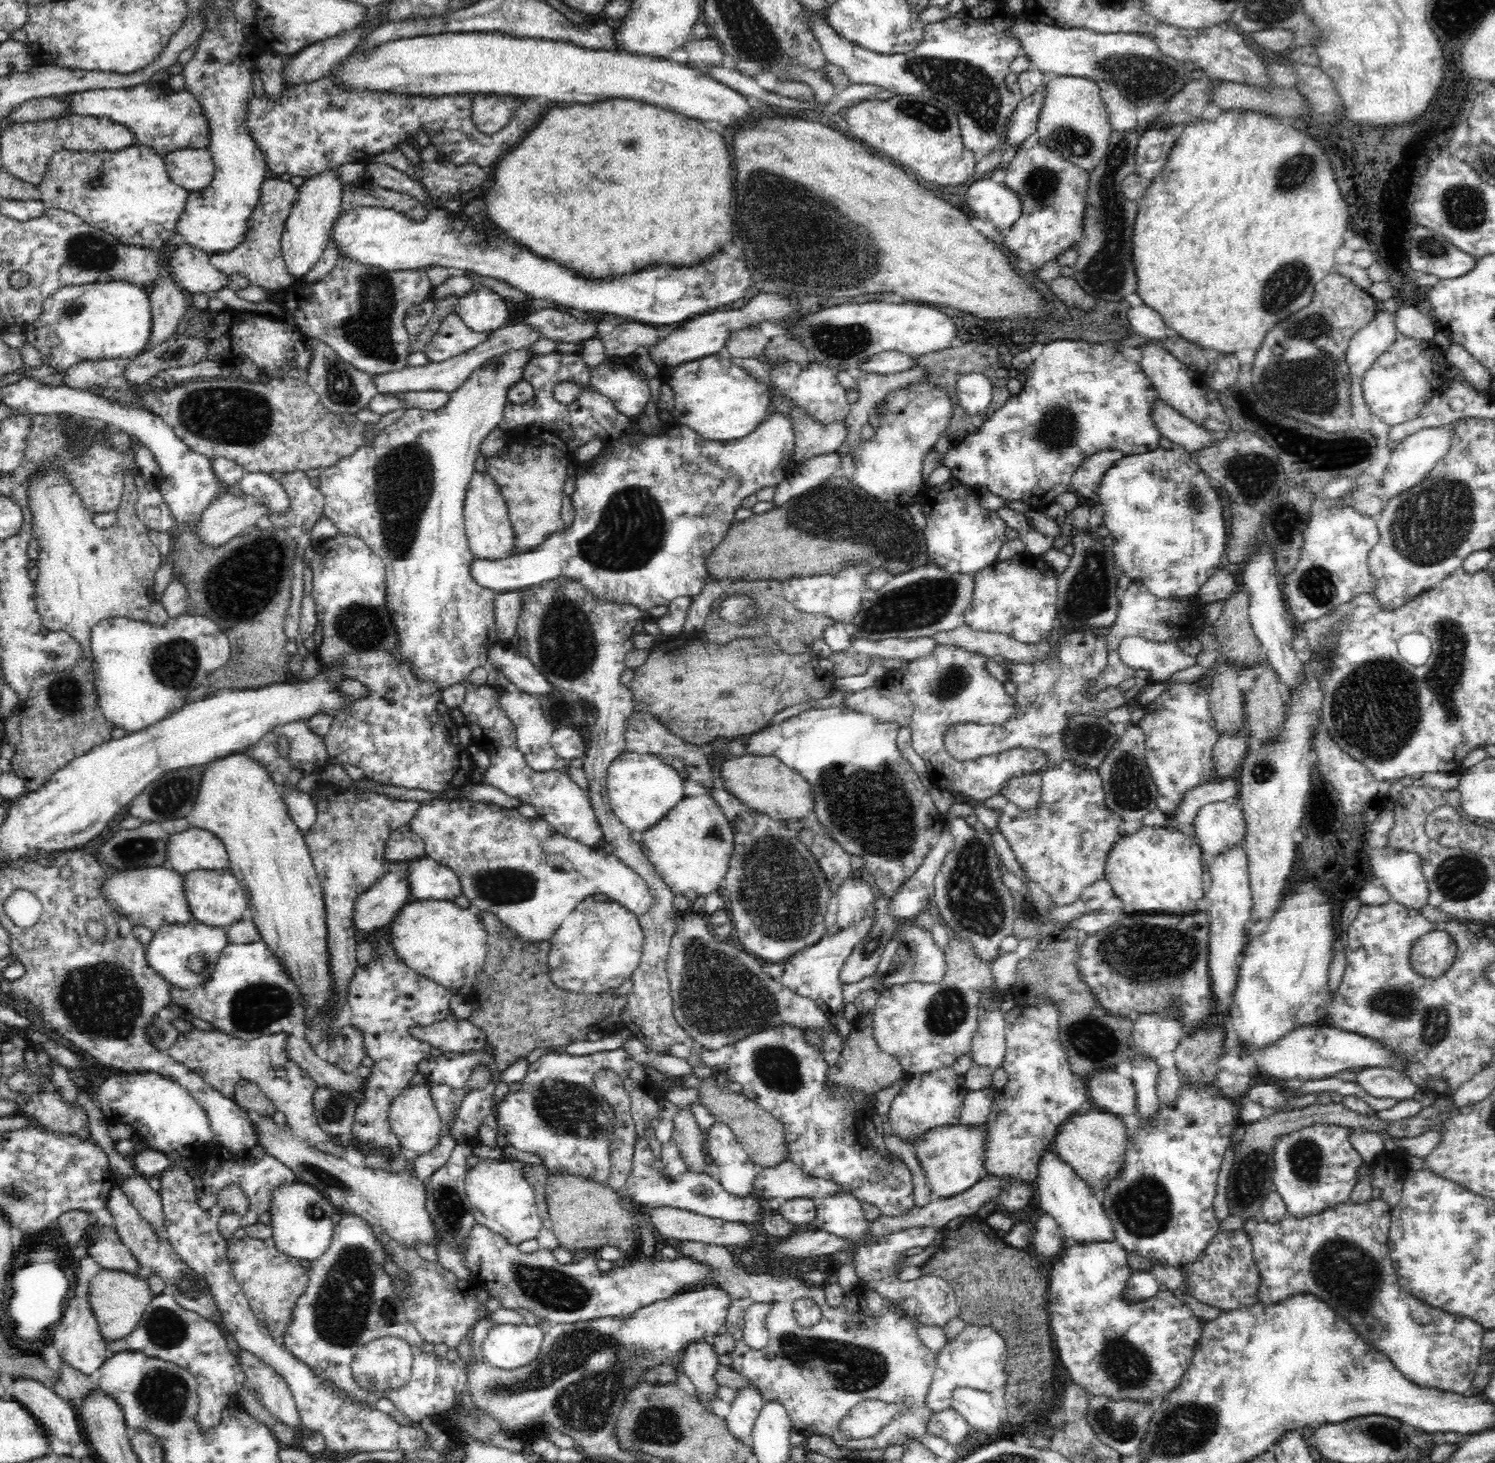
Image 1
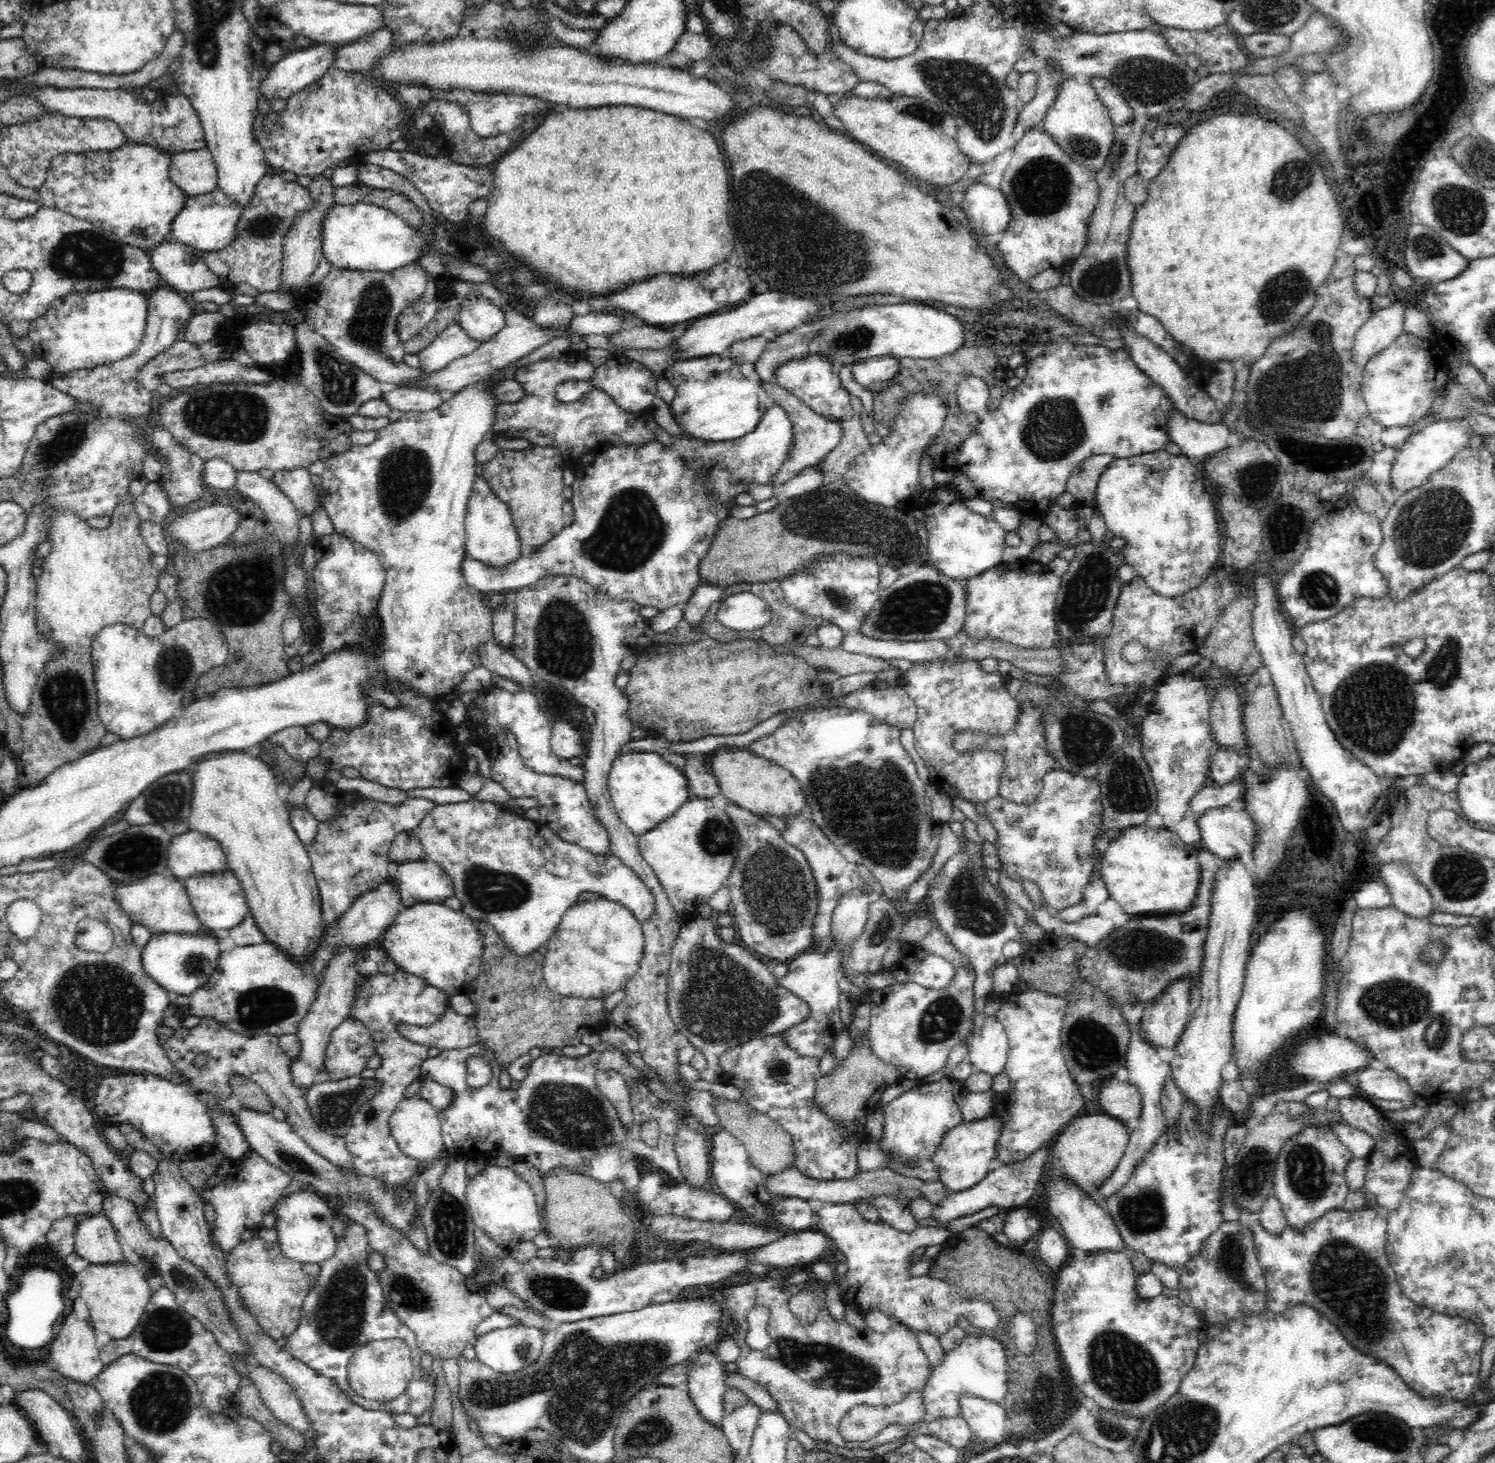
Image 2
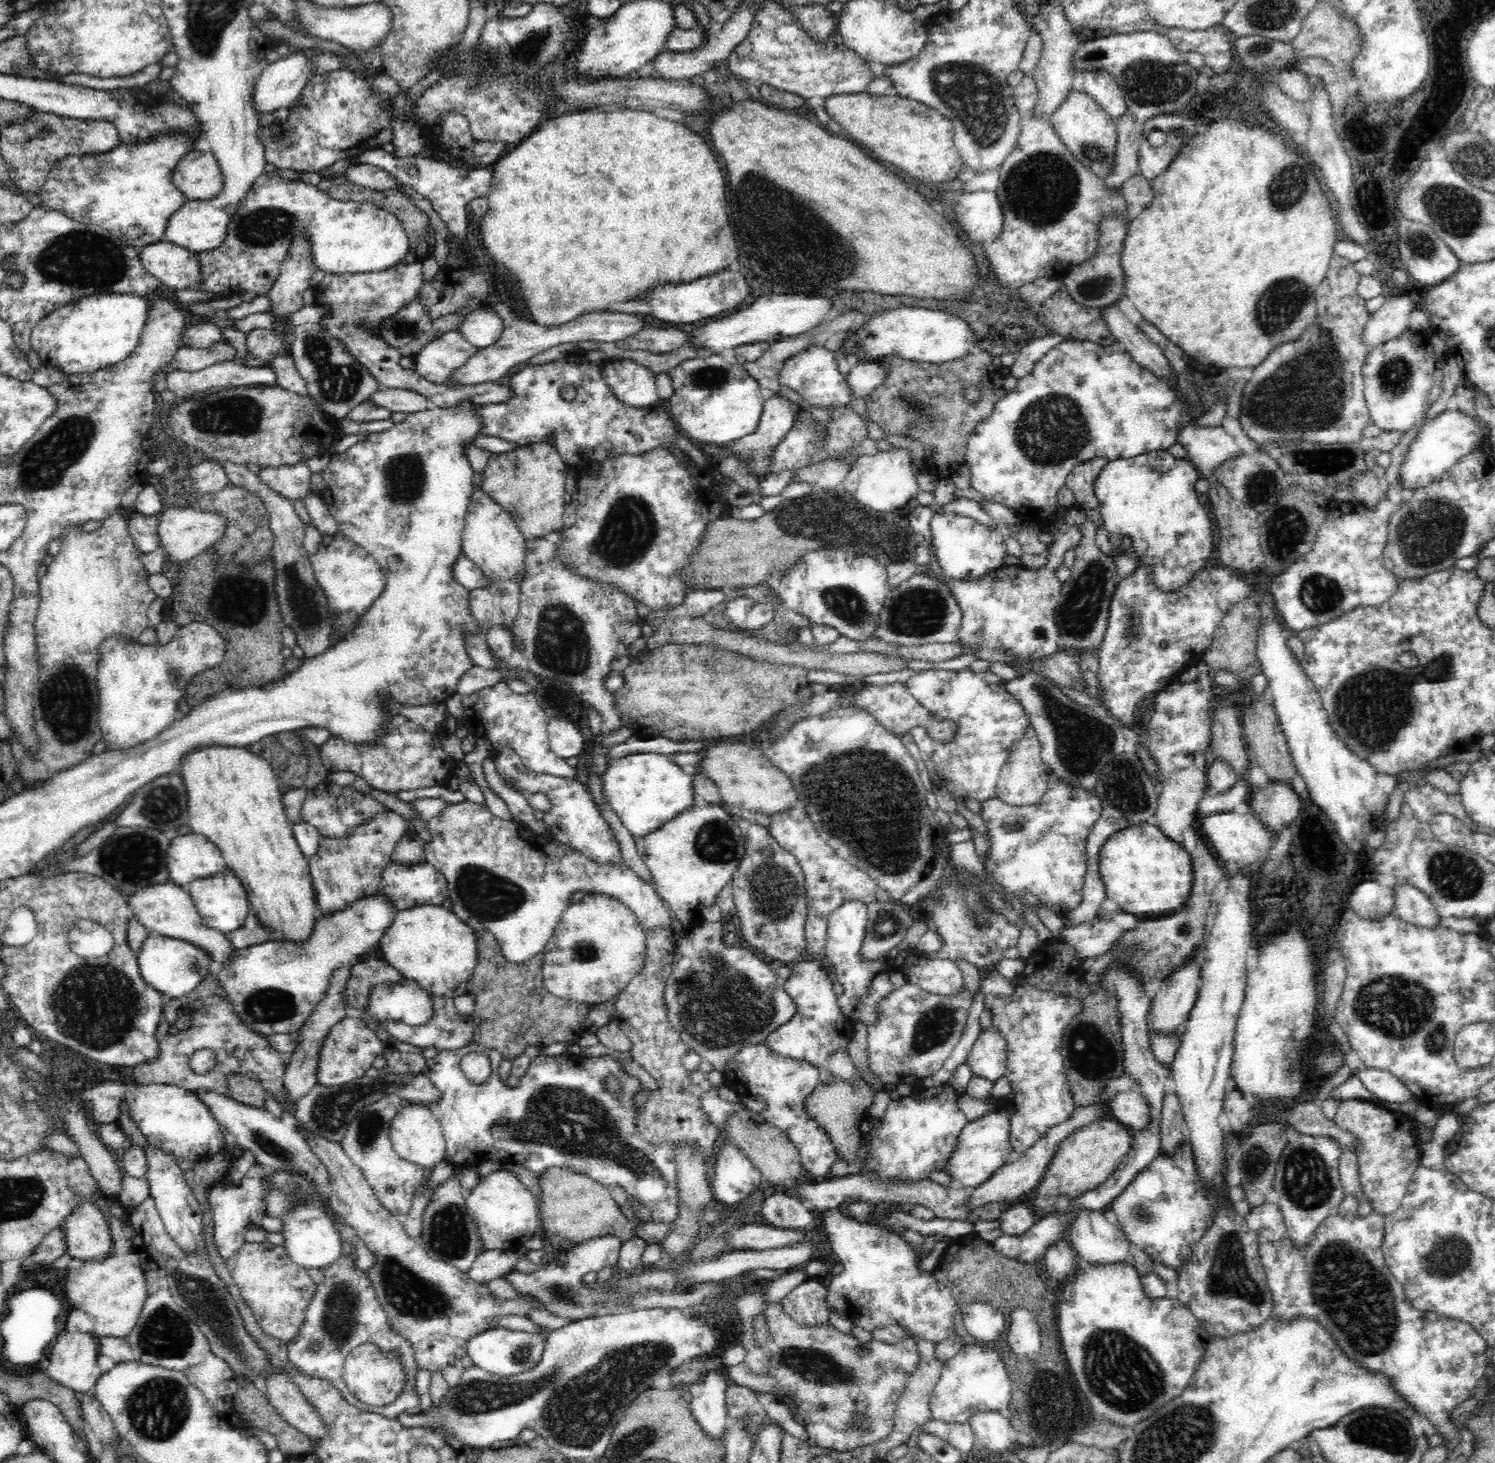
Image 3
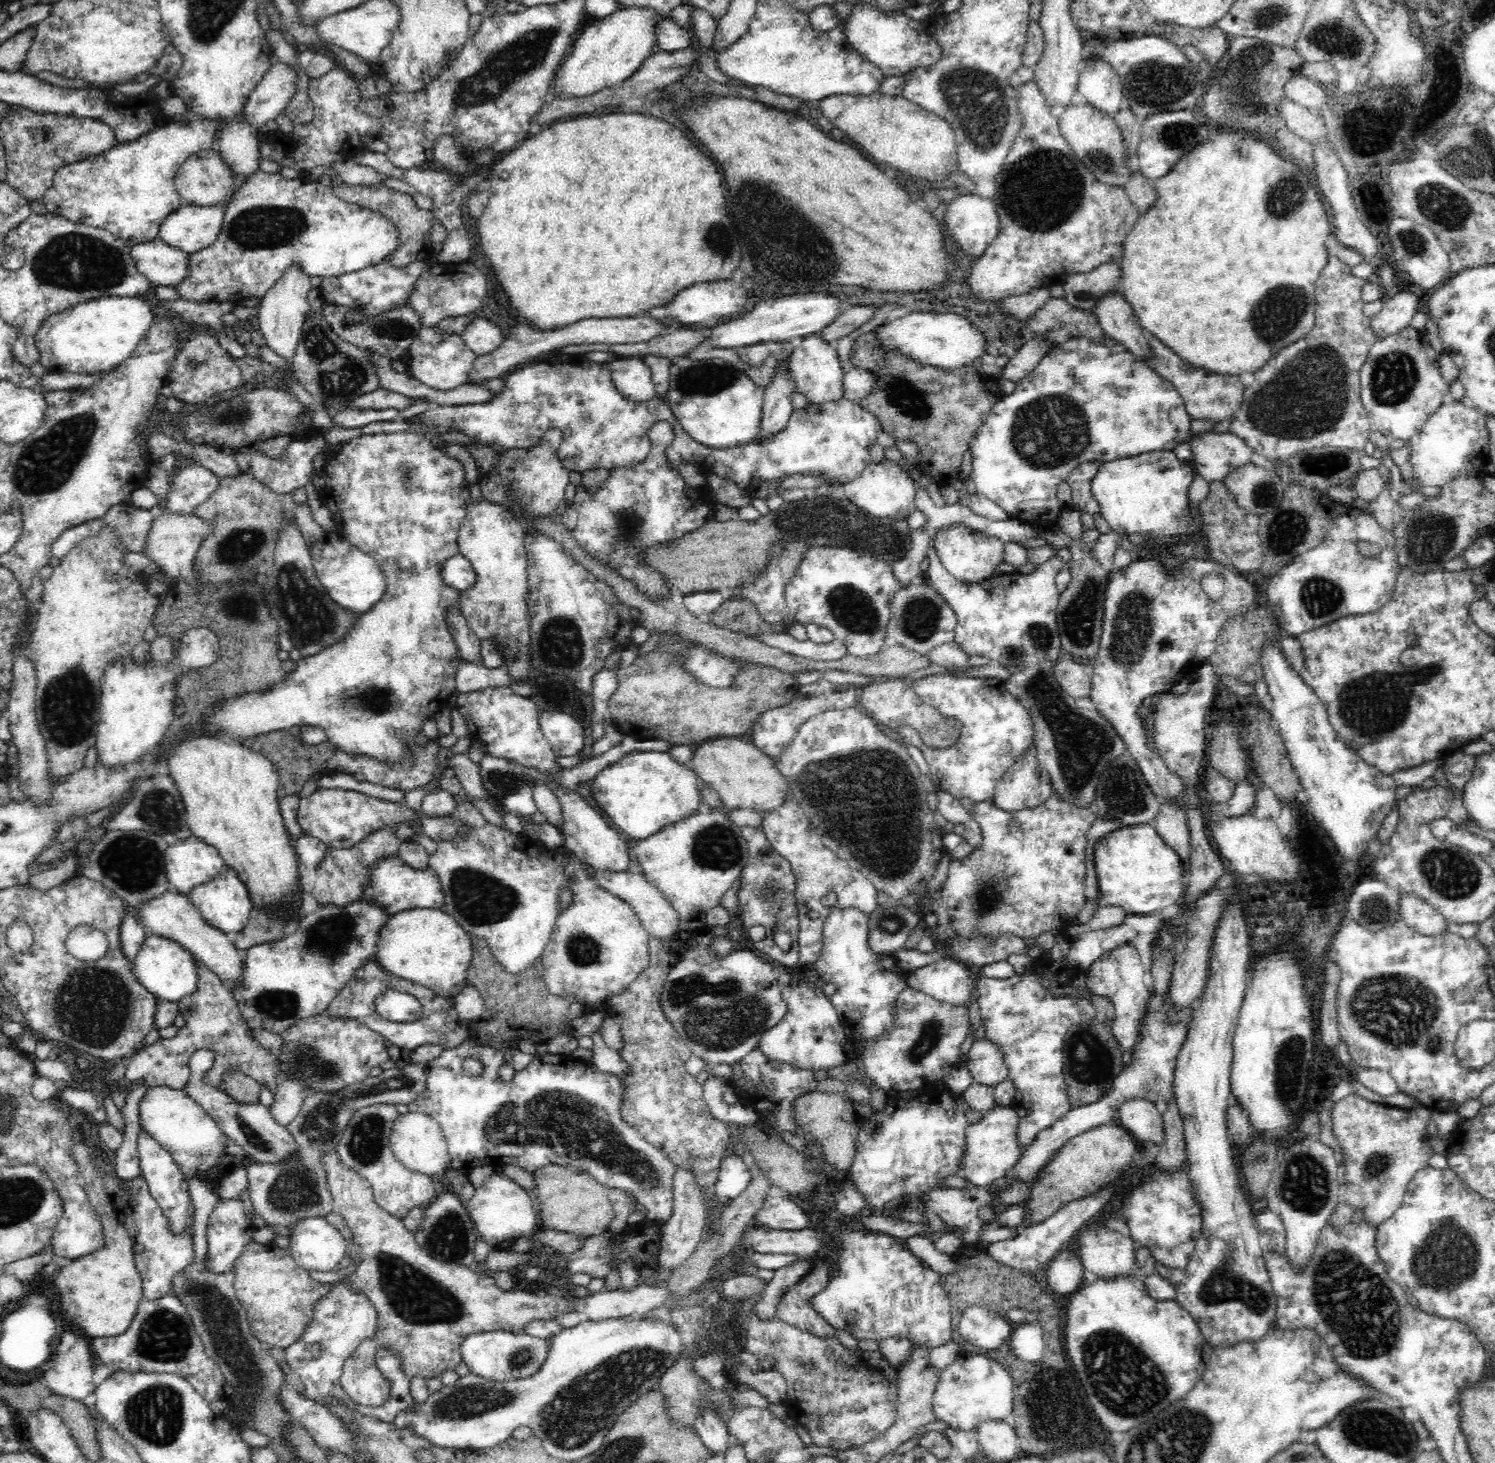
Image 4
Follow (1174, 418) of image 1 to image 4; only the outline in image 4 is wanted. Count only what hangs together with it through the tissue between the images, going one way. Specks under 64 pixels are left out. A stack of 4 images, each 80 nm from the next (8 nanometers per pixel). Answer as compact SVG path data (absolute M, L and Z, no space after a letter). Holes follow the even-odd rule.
M1210 431L1192 436L1190 432L1186 442L1194 451L1195 472L1208 482L1223 481L1234 468L1253 464L1252 449L1232 433Z

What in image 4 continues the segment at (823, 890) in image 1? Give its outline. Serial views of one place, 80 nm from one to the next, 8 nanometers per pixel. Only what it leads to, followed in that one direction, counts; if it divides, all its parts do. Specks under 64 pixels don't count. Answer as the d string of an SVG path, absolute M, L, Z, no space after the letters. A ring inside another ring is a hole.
M746 826L743 828L743 836L747 840L749 856L734 884L738 884L737 898L739 908L742 908L744 926L746 928L764 926L766 938L754 942L754 946L760 952L764 952L766 956L770 956L772 960L776 960L778 964L788 966L790 969L799 962L799 902L797 900L799 884L796 883L794 867L787 858L772 848L767 836L760 828ZM775 924L782 926L791 936L792 941L788 951L782 950L774 942L773 928Z

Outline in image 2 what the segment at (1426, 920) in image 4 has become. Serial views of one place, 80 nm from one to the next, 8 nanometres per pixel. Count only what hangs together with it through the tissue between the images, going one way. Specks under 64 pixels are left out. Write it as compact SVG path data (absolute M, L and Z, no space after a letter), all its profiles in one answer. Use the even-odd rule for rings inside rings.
M1390 859L1382 862L1380 874L1384 876L1392 905L1412 918L1428 919L1432 914L1433 899L1428 888L1422 886L1408 859Z

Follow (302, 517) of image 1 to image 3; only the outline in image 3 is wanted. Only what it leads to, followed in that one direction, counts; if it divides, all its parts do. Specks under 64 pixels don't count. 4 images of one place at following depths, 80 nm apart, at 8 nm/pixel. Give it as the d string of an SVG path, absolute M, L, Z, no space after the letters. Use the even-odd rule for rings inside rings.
M306 459L292 466L270 467L260 466L259 477L265 485L275 490L280 496L292 501L304 499L310 490L312 470L306 464Z

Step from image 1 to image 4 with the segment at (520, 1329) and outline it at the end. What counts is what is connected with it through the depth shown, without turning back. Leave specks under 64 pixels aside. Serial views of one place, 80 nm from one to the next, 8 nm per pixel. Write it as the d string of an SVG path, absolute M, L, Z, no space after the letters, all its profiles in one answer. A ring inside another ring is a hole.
M494 1330L484 1333L471 1334L462 1342L461 1360L474 1375L484 1376L496 1382L507 1382L510 1379L532 1375L540 1370L548 1356L549 1340L514 1331Z

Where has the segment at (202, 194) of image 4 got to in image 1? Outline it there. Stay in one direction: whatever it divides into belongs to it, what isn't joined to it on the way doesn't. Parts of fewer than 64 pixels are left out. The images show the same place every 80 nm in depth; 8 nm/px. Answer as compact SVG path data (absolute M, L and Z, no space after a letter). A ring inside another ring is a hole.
M184 147L166 154L163 160L172 182L189 193L212 182L215 166L207 148Z

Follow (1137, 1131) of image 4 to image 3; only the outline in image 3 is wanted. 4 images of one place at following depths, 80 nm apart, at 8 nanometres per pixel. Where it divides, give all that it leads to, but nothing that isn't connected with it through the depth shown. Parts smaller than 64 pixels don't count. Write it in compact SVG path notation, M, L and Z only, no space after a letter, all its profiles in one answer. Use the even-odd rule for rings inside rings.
M1136 1087L1125 1092L1118 1091L1105 1104L1110 1116L1129 1130L1144 1130L1144 1126L1150 1124L1150 1105Z

